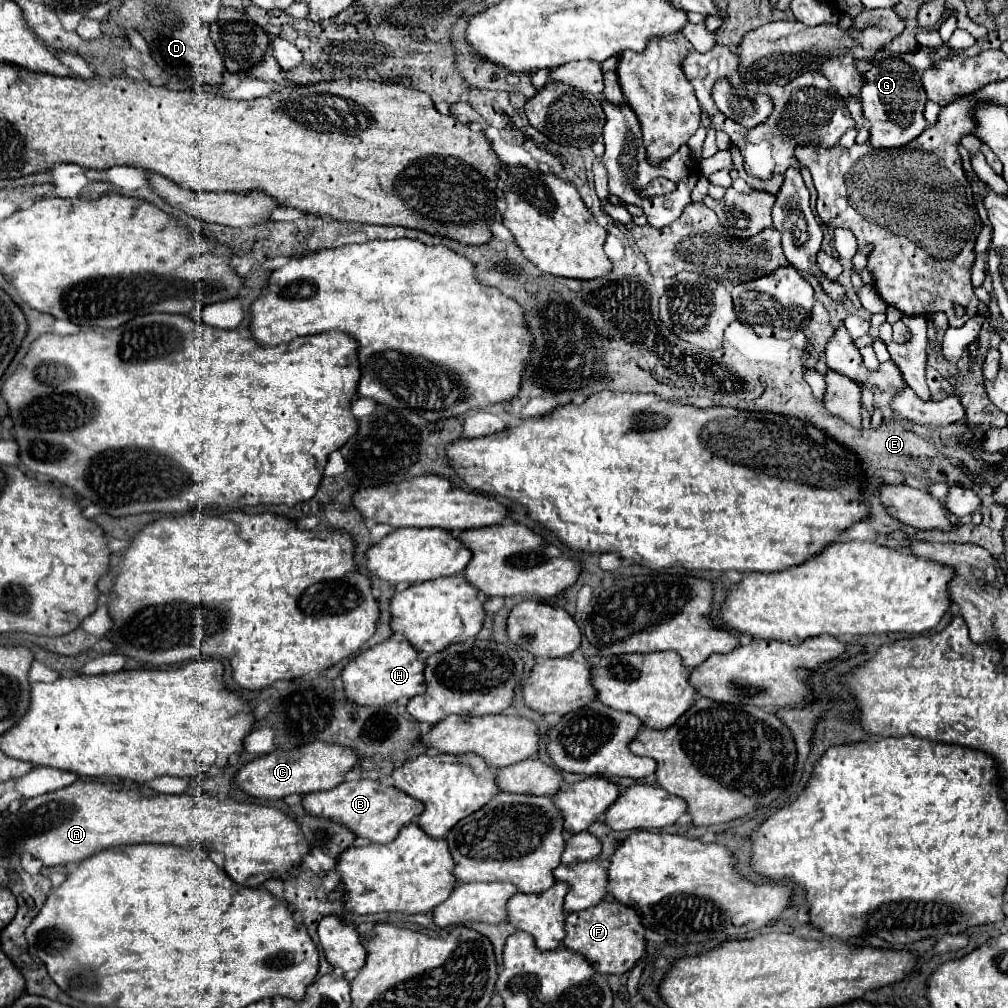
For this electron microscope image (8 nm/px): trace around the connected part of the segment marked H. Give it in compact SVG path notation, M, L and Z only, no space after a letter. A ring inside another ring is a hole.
M386 640L362 650L340 672L346 698L358 706L384 706L398 698L412 698L424 694L424 656L420 656L406 640Z

